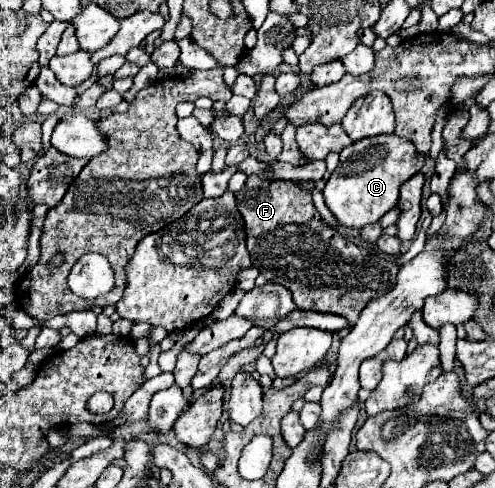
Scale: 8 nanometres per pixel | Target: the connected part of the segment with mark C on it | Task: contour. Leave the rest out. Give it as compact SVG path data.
M396 133L356 141L340 153L340 163L326 181L326 207L344 227L364 227L380 221L386 211L396 207L400 185L416 175L422 167L424 163L418 159L418 149L414 143L406 137L398 137Z

